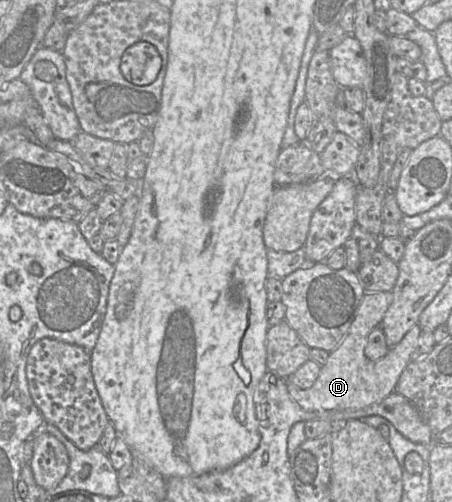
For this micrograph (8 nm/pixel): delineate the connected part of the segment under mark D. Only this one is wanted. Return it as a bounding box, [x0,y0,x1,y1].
[286,291,422,410]

